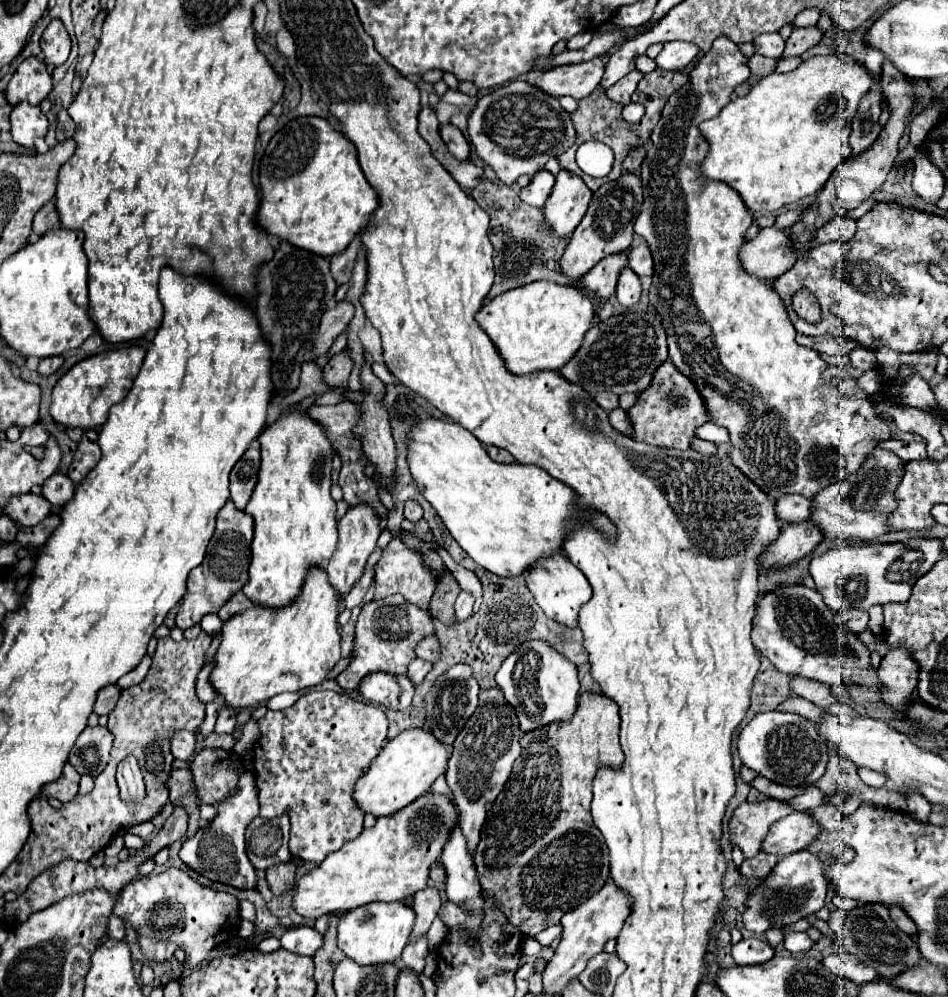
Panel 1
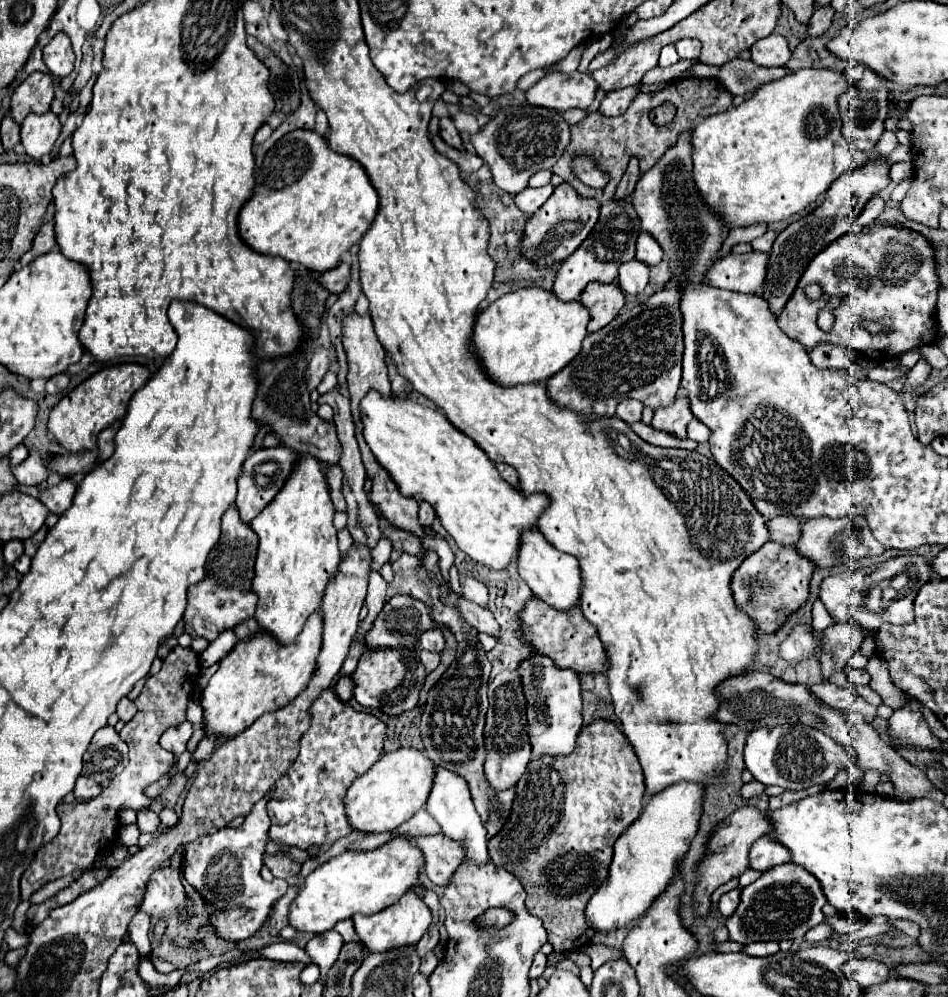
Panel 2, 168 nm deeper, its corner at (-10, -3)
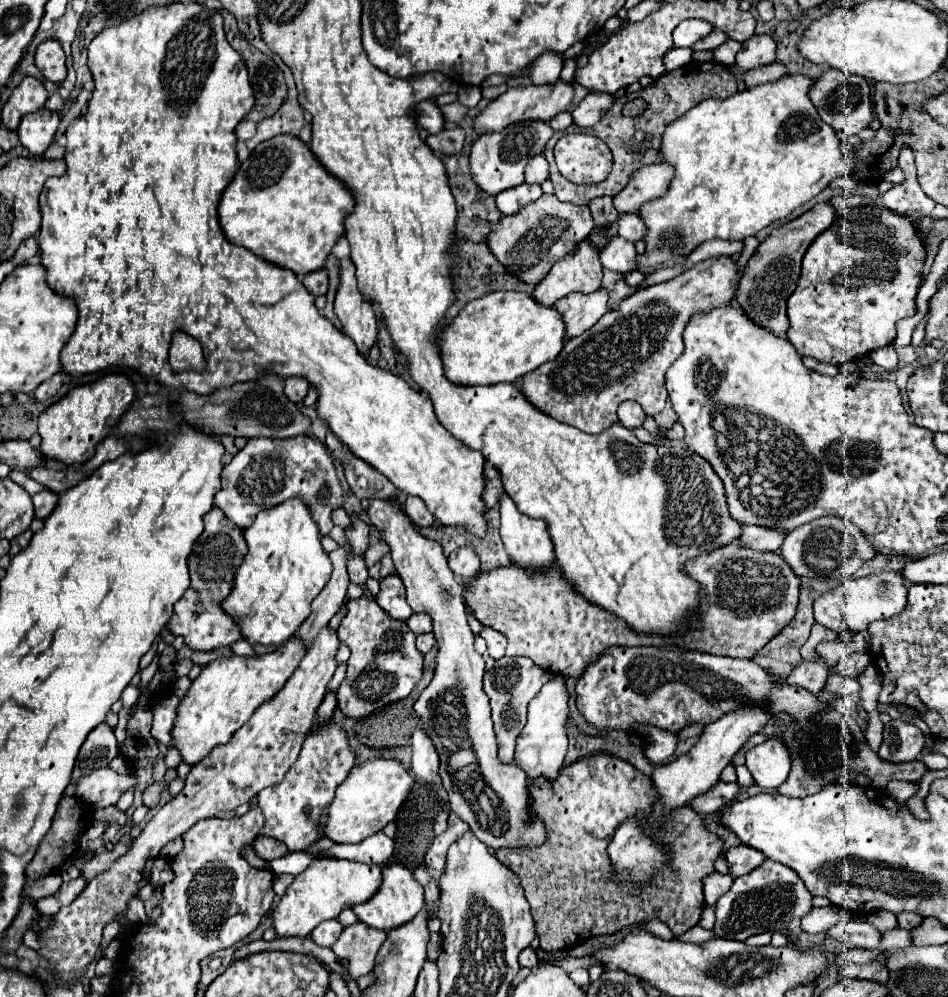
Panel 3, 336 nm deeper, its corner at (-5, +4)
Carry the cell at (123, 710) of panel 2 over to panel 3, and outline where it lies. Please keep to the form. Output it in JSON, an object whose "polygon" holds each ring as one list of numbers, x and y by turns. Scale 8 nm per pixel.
{"polygon":[[126,686,124,692,122,692,122,696,120,696,122,706,124,708,134,708,136,700,138,700,138,688,136,686]]}

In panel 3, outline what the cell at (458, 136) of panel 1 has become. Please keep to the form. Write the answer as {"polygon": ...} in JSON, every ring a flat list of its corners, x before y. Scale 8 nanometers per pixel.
{"polygon":[[430,100,418,104,416,120,418,120,418,126,426,128,430,134,438,134,438,132,444,130,444,116,438,110,438,106,434,102,430,102]]}

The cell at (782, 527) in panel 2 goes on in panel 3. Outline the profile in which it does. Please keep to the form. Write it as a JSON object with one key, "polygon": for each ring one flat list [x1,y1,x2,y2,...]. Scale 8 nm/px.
{"polygon":[[746,526,740,542,762,552,780,552,784,532,778,532,776,528,758,528,758,526]]}

